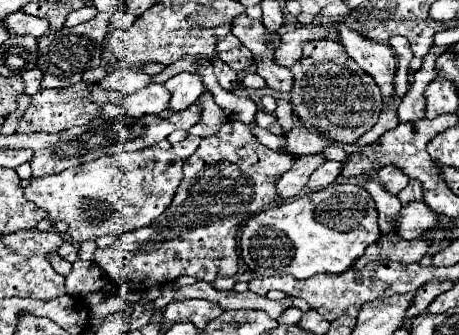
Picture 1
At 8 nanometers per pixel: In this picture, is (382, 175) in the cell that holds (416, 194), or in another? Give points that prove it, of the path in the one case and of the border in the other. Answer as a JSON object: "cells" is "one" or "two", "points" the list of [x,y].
{"cells":"two","points":[[398,196],[406,188],[406,185],[408,185],[409,180]]}

